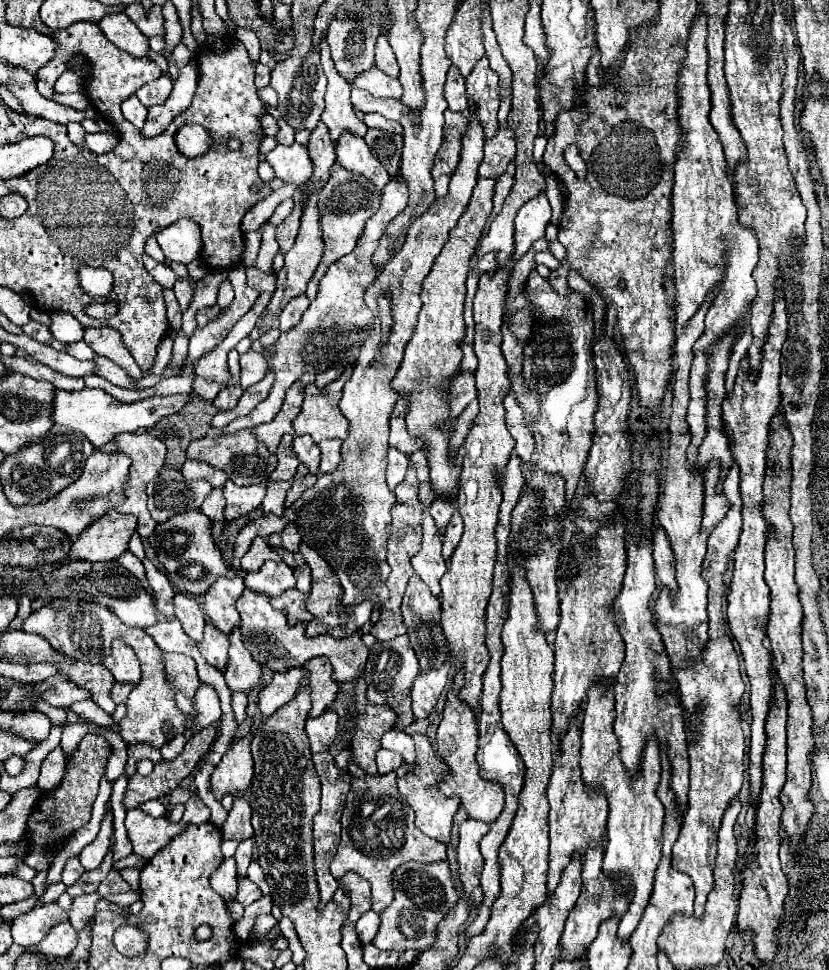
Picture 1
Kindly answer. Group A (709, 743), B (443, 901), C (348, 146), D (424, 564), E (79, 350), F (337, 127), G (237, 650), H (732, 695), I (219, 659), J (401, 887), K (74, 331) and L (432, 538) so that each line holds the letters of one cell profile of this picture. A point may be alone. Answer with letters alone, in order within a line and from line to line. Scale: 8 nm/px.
A H
B J
C
D L
E
F
G
I
K

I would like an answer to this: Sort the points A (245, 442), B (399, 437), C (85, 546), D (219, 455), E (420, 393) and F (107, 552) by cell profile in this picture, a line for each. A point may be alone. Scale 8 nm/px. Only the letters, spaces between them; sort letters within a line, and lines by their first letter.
A D
B
C F
E

